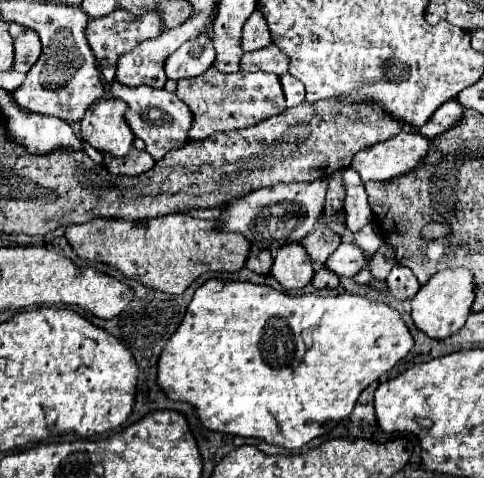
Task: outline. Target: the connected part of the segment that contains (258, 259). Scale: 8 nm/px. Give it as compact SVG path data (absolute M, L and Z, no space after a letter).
M261 250L257 256L251 256L247 260L247 268L257 274L263 274L263 276L267 276L271 272L271 266L273 266L273 256L267 250Z

